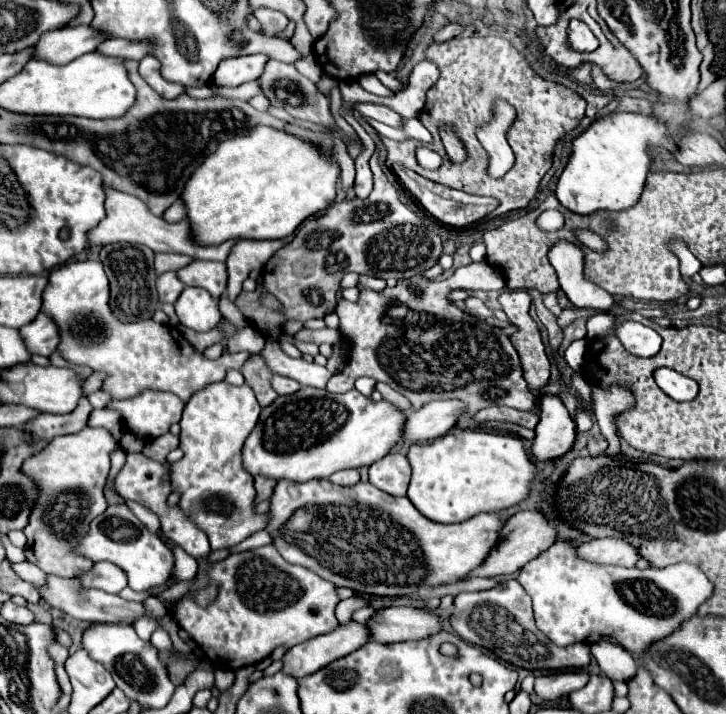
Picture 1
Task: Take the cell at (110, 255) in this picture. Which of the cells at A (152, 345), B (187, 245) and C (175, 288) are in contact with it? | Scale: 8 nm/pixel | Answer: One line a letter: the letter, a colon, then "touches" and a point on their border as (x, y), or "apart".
A: touches (109, 296)
B: touches (130, 243)
C: touches (156, 290)

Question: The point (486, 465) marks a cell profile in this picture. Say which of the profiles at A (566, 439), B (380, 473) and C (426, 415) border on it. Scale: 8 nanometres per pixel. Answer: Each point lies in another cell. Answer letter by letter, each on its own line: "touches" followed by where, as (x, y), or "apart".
A: touches (532, 456)
B: touches (410, 474)
C: touches (436, 437)

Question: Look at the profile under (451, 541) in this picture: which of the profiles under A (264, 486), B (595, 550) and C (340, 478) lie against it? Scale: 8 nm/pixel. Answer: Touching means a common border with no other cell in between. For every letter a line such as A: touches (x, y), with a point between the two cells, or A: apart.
A: touches (274, 489)
B: apart
C: touches (342, 485)

